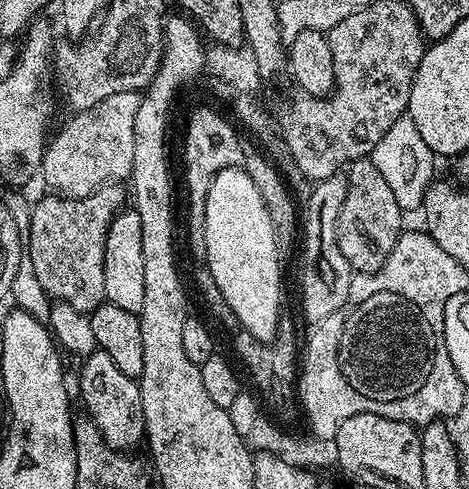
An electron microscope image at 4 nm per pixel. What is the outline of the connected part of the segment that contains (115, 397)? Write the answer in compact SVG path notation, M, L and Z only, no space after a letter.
M94 351L90 356L82 361L83 369L79 372L79 396L83 399L83 404L87 407L86 415L97 426L97 430L105 442L116 452L130 453L131 448L135 448L144 443L145 440L145 418L143 417L143 407L141 406L141 390L138 379L129 374L121 374L121 370L109 358L109 354L101 351Z

